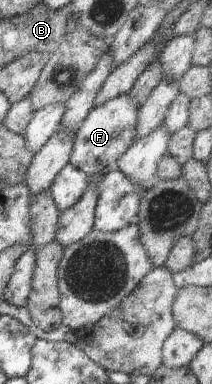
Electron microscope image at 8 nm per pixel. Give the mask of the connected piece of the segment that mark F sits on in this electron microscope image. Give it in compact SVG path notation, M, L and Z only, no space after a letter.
M122 94L92 108L74 133L75 139L69 162L92 179L104 168L113 168L115 161L136 141L137 111L138 106L128 94Z

